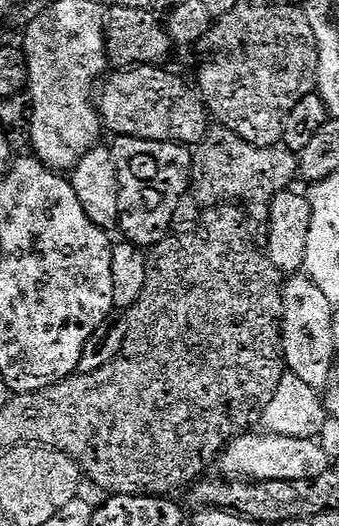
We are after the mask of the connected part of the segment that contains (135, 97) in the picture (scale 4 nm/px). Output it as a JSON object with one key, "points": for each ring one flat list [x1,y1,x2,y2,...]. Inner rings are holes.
{"points":[[161,66,118,69,102,83,99,111,104,129,114,137,167,142,189,148,203,142,211,118,202,97,177,75],[113,74,113,75,112,75]]}

